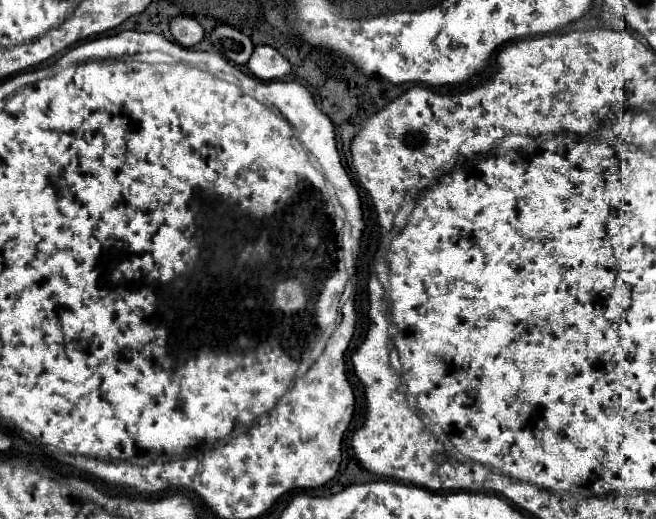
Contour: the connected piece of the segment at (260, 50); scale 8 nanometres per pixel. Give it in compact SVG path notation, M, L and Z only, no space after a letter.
M258 45L248 61L248 69L262 81L282 79L292 71L292 65L270 45Z

